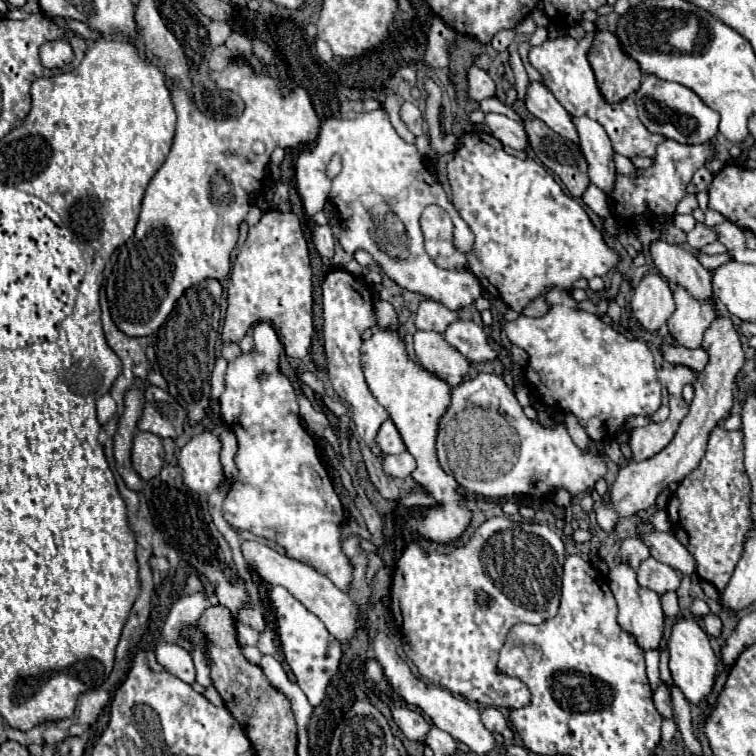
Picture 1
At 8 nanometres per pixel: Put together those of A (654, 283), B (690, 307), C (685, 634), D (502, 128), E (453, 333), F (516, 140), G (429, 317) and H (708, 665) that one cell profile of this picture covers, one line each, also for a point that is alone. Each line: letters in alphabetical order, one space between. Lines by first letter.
A
B
C H
D F
E
G

